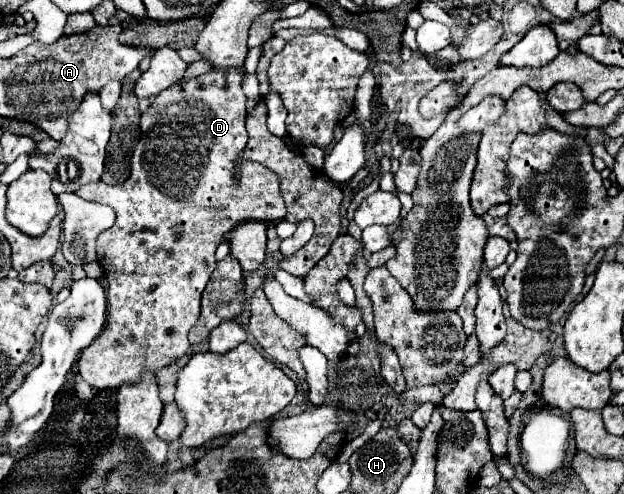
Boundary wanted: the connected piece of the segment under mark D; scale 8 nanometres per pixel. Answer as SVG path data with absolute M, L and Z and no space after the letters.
M223 68L223 70L211 70L199 78L193 78L185 84L175 84L167 90L163 90L161 94L157 94L155 102L141 114L141 138L133 150L131 156L131 174L123 184L105 184L105 182L95 182L89 186L79 188L75 194L81 196L83 200L89 202L97 202L97 204L107 204L115 210L117 214L117 222L99 234L97 238L97 262L103 268L103 274L107 278L107 324L103 328L103 332L87 346L79 352L79 360L77 360L77 368L79 374L83 376L83 380L87 380L91 386L103 390L103 388L119 388L123 384L137 384L143 376L143 372L159 372L161 368L165 368L167 364L173 364L175 360L179 360L187 350L189 350L189 340L187 334L189 330L195 326L197 318L199 318L199 302L201 302L201 292L205 290L205 284L211 278L211 272L215 270L215 250L217 246L225 240L225 234L231 232L239 222L245 220L259 220L259 222L279 222L285 218L285 202L281 198L279 192L279 180L277 176L269 170L263 168L259 162L253 160L243 160L243 148L249 140L247 128L245 128L245 120L247 120L247 98L243 94L243 82L245 78L245 68Z

